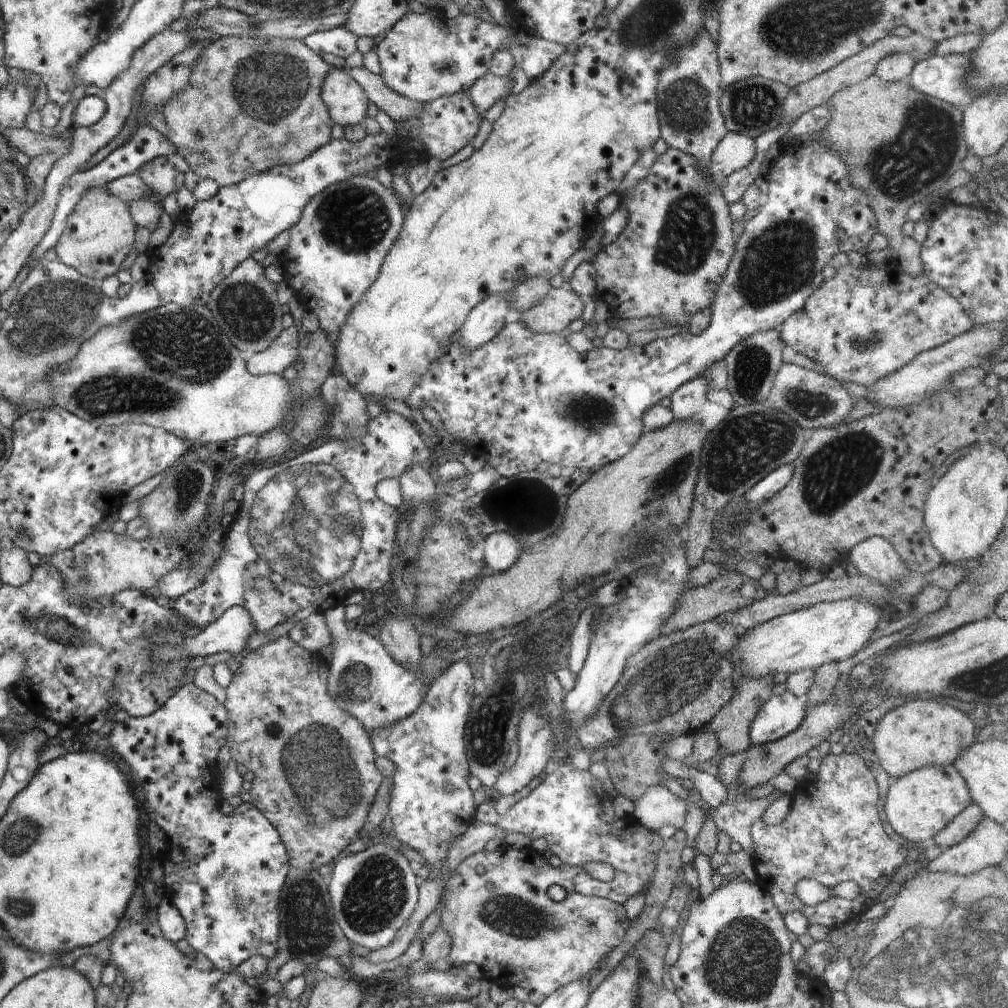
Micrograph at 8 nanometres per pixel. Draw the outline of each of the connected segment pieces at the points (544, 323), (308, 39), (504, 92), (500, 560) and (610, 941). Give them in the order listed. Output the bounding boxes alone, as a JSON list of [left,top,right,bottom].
[[521,286,584,334],[301,27,359,59],[468,73,514,118],[484,531,526,573],[440,846,629,1007]]

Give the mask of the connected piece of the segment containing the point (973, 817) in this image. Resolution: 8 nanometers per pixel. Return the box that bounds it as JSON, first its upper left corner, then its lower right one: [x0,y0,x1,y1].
[932,804,984,850]

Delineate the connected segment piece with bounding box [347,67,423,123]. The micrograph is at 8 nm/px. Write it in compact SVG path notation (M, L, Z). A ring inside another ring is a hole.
M358 67L347 70L351 78L365 91L369 102L383 110L395 123L410 120L423 105L415 101L408 101L395 94L382 81L380 75L369 72L366 68Z

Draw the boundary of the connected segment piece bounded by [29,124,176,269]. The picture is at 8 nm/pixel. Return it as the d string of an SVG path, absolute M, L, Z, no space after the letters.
M140 124L129 136L129 139L122 146L110 152L100 164L96 164L96 166L90 168L90 170L86 169L85 171L72 174L61 186L60 198L55 207L49 231L45 237L41 239L41 243L37 246L36 250L34 250L32 254L33 261L29 263L30 269L36 261L43 258L48 249L55 248L60 236L63 234L67 217L74 211L75 205L79 202L79 199L82 198L90 188L108 185L110 182L116 180L116 178L121 178L122 175L127 176L137 173L138 170L144 164L150 162L150 160L159 157L173 158L175 154L176 152L173 145L165 136L148 124Z

